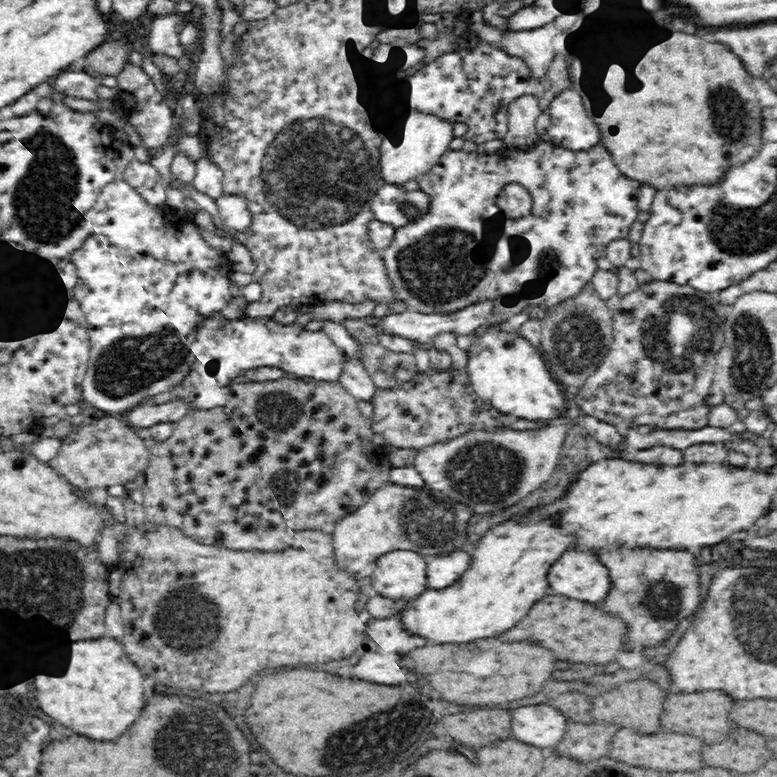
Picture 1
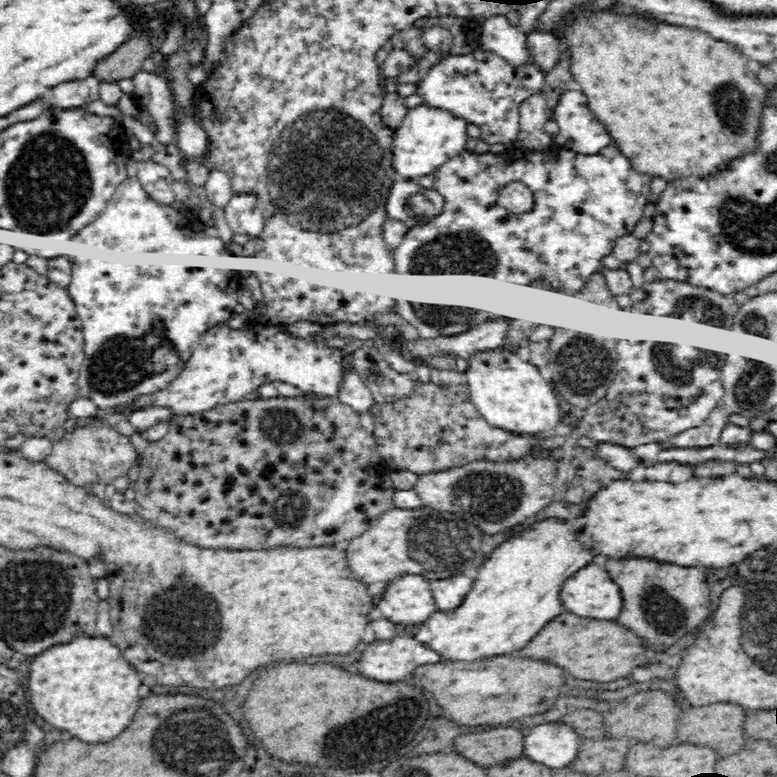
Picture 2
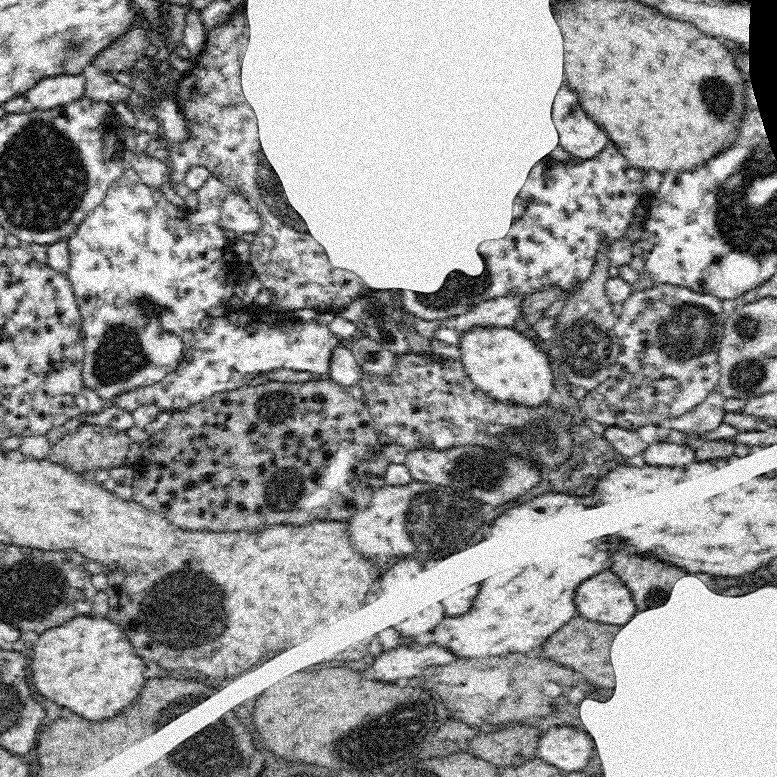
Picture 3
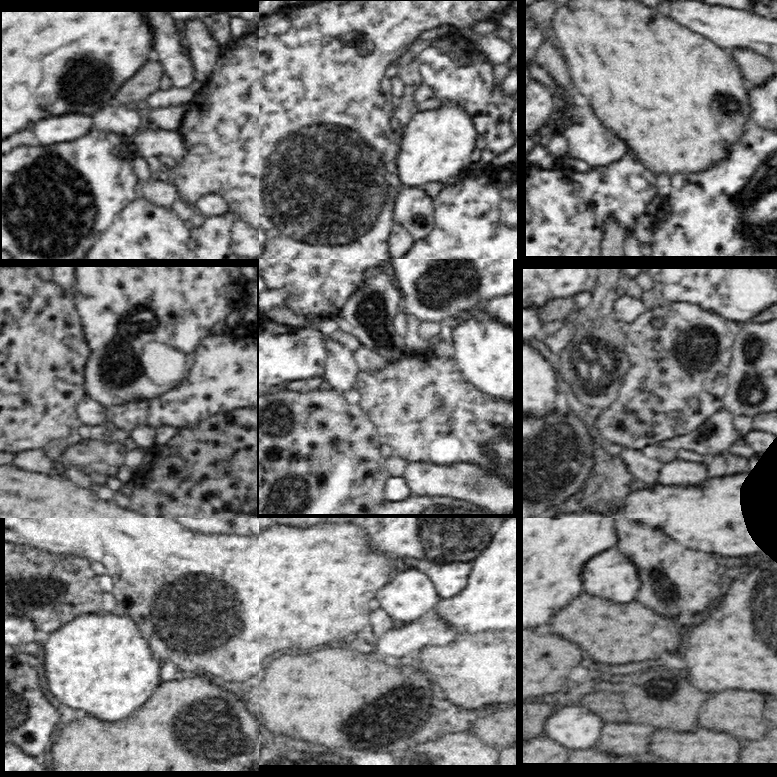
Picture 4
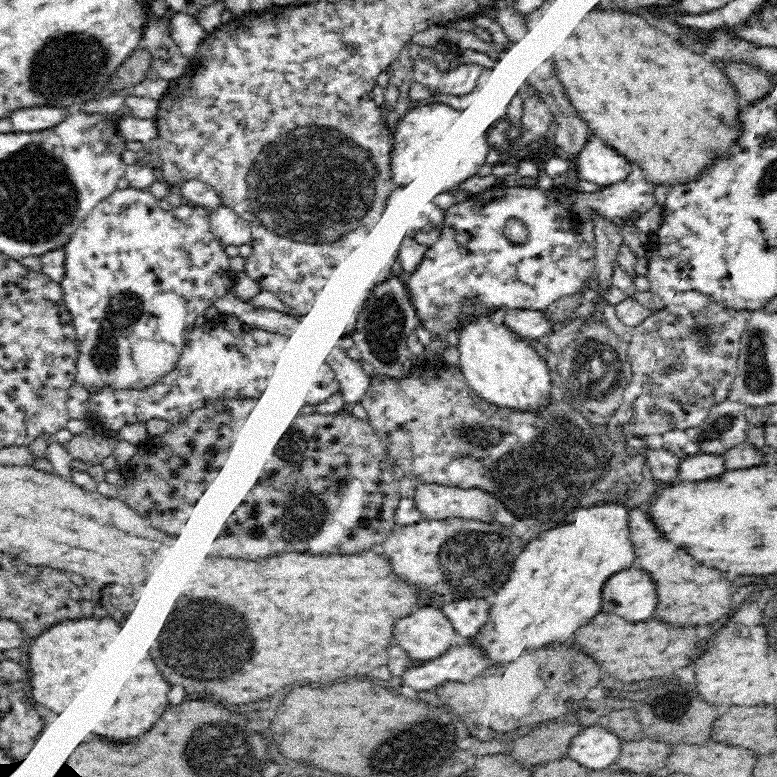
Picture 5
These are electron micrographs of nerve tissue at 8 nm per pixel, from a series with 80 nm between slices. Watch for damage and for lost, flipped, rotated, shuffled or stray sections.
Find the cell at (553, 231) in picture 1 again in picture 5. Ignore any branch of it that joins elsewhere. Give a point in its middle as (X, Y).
(454, 284)

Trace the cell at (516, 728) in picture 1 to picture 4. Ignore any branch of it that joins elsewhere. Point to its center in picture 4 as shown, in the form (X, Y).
(574, 727)

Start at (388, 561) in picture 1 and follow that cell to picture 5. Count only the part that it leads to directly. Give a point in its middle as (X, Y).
(427, 633)

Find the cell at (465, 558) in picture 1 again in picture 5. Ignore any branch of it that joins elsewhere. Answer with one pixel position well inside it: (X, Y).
(466, 615)

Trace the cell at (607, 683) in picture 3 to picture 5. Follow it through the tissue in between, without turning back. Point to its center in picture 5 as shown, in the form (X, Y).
(629, 652)

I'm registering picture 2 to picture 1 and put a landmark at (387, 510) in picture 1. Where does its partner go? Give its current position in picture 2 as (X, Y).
(392, 529)

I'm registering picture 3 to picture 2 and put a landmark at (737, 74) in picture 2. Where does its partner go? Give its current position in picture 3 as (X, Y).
(727, 69)

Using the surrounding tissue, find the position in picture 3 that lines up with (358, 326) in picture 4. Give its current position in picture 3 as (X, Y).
(359, 322)

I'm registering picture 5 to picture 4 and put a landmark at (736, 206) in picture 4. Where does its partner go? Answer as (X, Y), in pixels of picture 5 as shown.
(739, 208)

